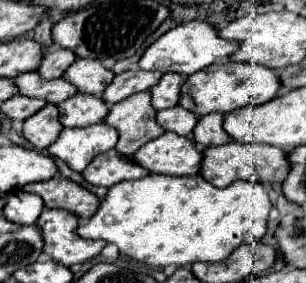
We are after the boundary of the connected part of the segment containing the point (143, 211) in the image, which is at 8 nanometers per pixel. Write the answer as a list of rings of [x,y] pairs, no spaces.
[[[149,173],[135,181],[121,181],[109,187],[105,199],[99,203],[95,215],[87,223],[81,223],[75,233],[85,239],[101,239],[105,243],[115,243],[121,255],[127,255],[135,261],[165,267],[165,265],[191,265],[197,261],[215,263],[229,257],[231,249],[243,243],[245,233],[253,233],[259,241],[267,233],[267,217],[273,207],[273,201],[263,185],[251,185],[249,181],[231,183],[225,189],[217,189],[203,177],[159,177]]]

